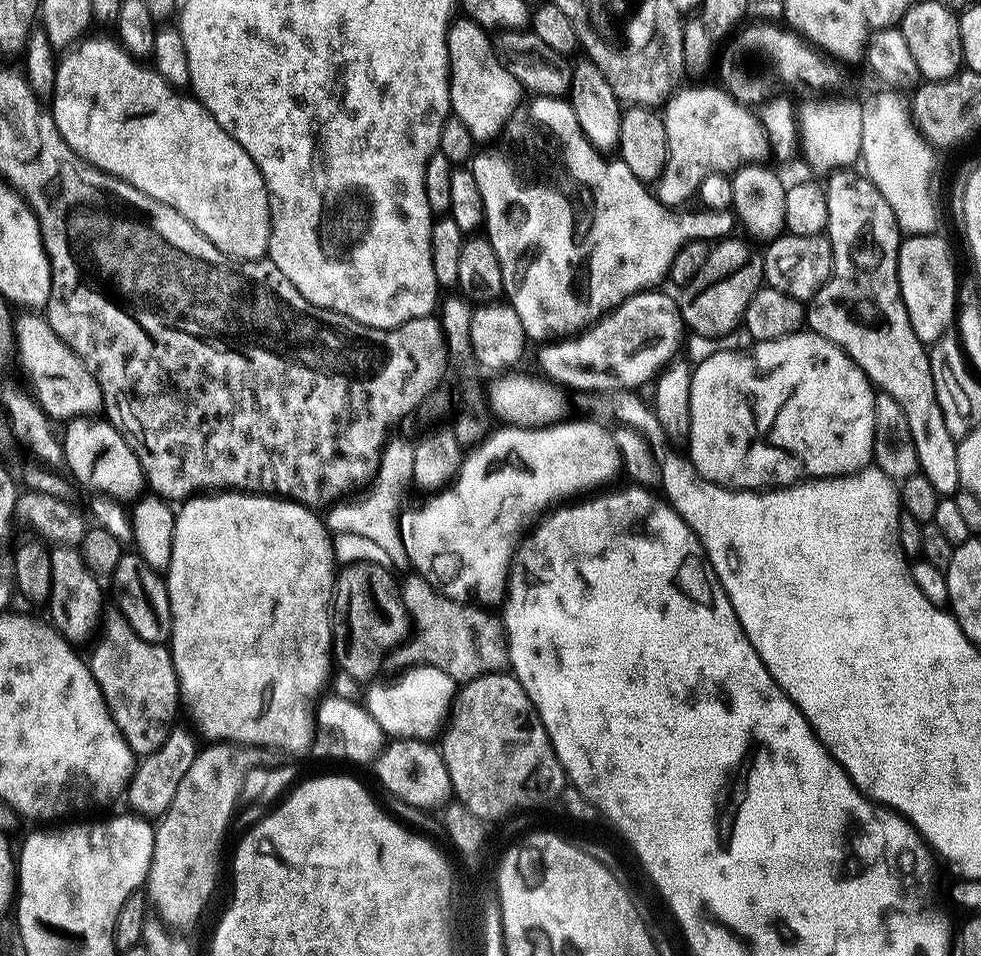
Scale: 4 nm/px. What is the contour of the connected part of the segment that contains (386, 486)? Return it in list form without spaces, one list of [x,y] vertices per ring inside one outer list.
[[[391,437],[385,444],[384,452],[380,456],[379,470],[371,487],[370,493],[362,502],[340,502],[333,505],[325,513],[325,527],[331,533],[359,534],[364,538],[372,539],[390,557],[390,566],[393,569],[407,571],[411,567],[411,558],[408,554],[407,539],[398,518],[400,498],[405,486],[411,483],[414,470],[414,448],[410,439]]]

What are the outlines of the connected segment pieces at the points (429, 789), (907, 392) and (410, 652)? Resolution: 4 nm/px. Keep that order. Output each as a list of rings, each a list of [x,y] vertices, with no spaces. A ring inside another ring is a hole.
[[[393,739],[385,743],[381,749],[374,761],[374,768],[381,786],[386,791],[393,792],[398,799],[405,800],[412,808],[439,809],[453,795],[450,774],[446,770],[443,758],[440,757],[439,747],[431,743],[422,740]]]
[[[836,170],[829,175],[832,177],[826,180],[826,191],[828,193],[828,227],[826,235],[829,242],[832,243],[833,273],[832,277],[816,291],[814,299],[807,305],[806,324],[811,331],[838,345],[863,370],[879,391],[890,394],[890,398],[894,398],[894,402],[898,402],[898,406],[902,406],[902,414],[906,414],[906,422],[910,422],[910,434],[914,434],[914,450],[918,450],[919,475],[930,478],[930,486],[934,486],[934,490],[940,493],[941,497],[952,498],[957,495],[956,488],[959,489],[961,487],[960,475],[958,474],[958,454],[956,453],[958,441],[950,434],[950,430],[946,430],[946,418],[942,418],[942,410],[938,406],[938,394],[934,390],[934,374],[930,370],[930,362],[928,361],[929,349],[920,341],[918,334],[914,334],[914,326],[910,326],[910,318],[906,314],[906,306],[900,297],[900,283],[898,282],[896,271],[898,270],[898,254],[900,253],[902,233],[900,227],[896,224],[894,210],[890,210],[886,198],[882,198],[882,194],[872,185],[872,181],[868,179],[867,175],[859,175],[855,176],[852,170]]]
[[[419,574],[404,577],[402,591],[411,632],[408,639],[384,660],[385,673],[399,674],[425,664],[450,674],[454,681],[467,682],[492,672],[504,672],[509,667],[508,638],[504,635],[499,615],[491,616],[487,607],[442,595],[429,580]]]

